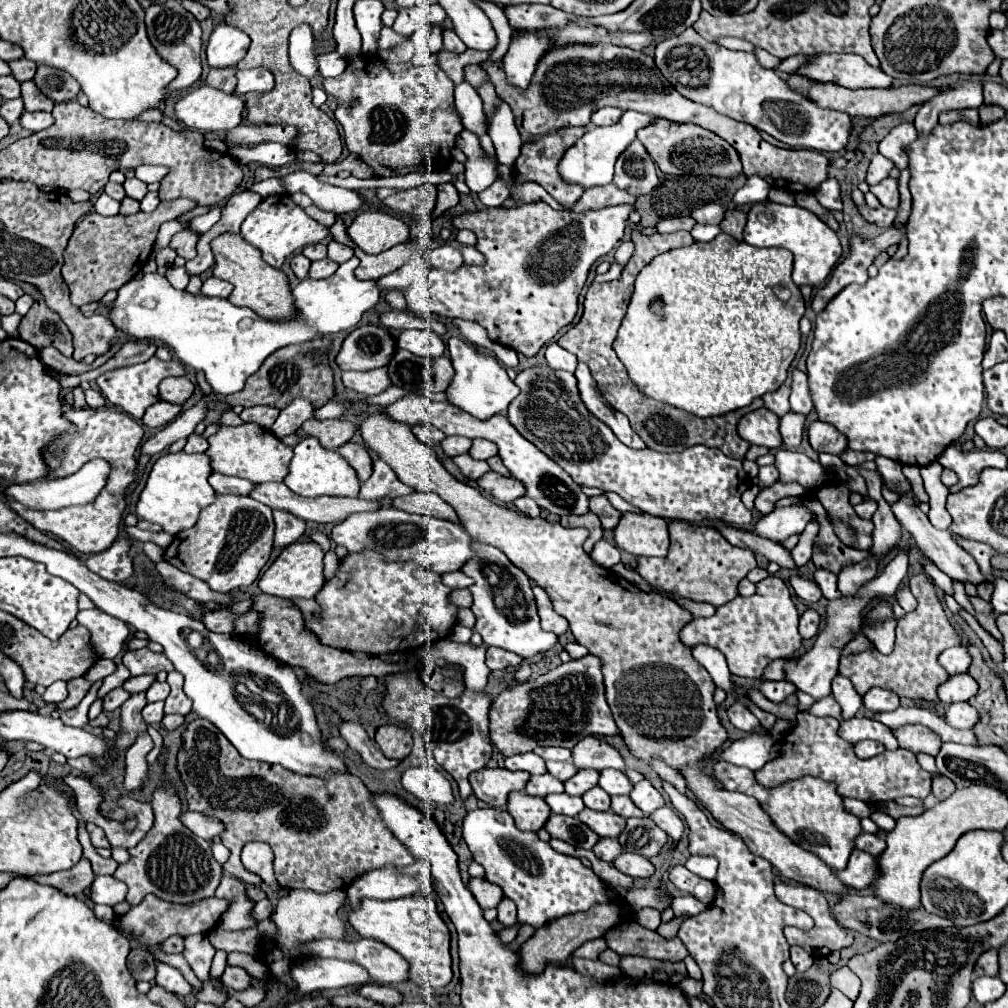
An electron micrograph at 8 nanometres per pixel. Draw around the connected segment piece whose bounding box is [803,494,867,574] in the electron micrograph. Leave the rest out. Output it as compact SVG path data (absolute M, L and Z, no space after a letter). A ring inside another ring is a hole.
M813 494L805 496L803 502L809 504L809 508L815 512L815 518L819 520L820 530L817 536L817 544L813 546L813 558L811 558L811 562L813 562L817 568L827 568L827 570L839 574L839 570L841 570L843 564L865 560L867 554L865 554L863 550L847 548L847 546L843 546L843 544L837 540L833 526L831 526L829 520L827 520L825 508L821 506L821 502L819 502Z

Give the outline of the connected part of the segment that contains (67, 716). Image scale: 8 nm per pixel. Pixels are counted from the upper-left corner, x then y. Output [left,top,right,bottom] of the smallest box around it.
[51,679,103,728]

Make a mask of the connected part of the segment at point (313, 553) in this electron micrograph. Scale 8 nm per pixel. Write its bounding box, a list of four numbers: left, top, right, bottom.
[259,542,323,598]

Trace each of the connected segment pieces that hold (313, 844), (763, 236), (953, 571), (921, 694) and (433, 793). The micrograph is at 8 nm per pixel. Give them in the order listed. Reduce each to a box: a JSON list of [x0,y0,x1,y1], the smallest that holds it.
[[177,718,415,892],[745,202,843,286],[891,494,987,586],[839,574,961,702],[401,766,455,804]]

